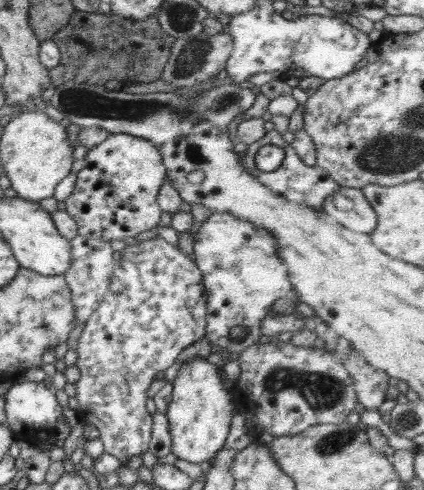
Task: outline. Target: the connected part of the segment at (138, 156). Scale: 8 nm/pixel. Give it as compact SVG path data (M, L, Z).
M110 133L104 142L89 149L85 158L85 167L77 172L74 191L64 200L64 210L76 221L78 235L100 238L110 243L112 240L124 241L158 227L163 212L158 205L158 194L166 178L166 167L156 146L133 134Z

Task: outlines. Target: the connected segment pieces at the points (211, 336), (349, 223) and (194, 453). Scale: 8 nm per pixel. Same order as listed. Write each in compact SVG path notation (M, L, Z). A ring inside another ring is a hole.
M226 211L213 212L193 234L193 240L192 259L200 269L207 296L205 338L214 349L229 350L235 357L259 342L263 336L260 324L271 312L273 302L292 294L288 267L280 259L274 235ZM234 326L244 326L246 337L231 340L230 330Z
M342 187L342 190L338 190L337 194L352 200L354 208L352 210L338 210L334 206L334 198L328 197L324 201L323 211L325 214L334 218L334 221L344 226L347 230L371 236L376 230L376 226L378 226L379 217L363 196L361 190Z
M205 358L188 359L181 363L180 370L172 382L173 391L165 412L168 417L172 439L171 452L176 455L176 459L205 466L206 461L214 457L224 446L230 430L230 420L232 420L233 414L236 413L237 407L233 401L234 394L230 394L222 385L220 372L222 372L222 369L209 363Z

